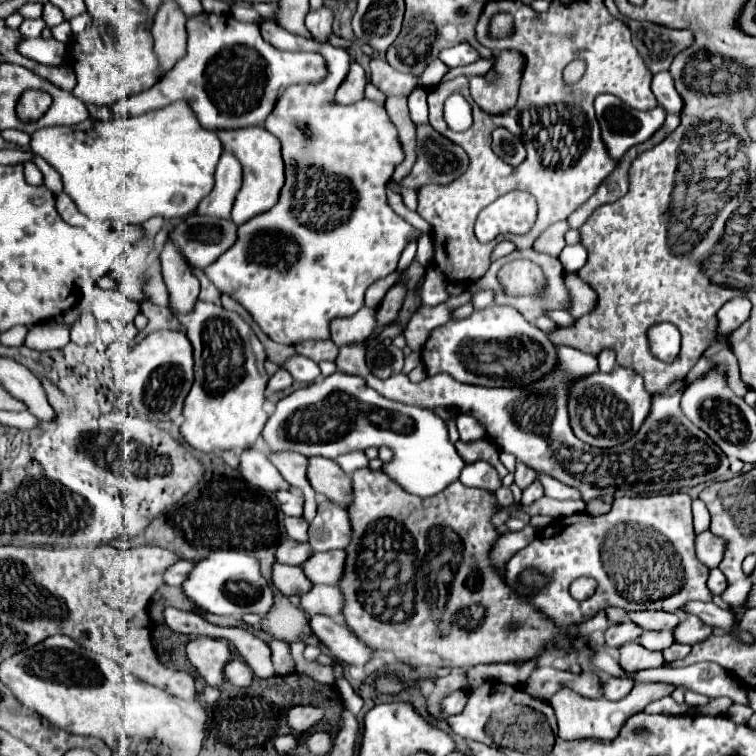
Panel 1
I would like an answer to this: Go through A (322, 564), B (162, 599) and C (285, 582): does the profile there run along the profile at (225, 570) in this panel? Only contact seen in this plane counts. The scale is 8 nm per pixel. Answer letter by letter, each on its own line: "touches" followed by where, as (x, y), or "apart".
A: apart
B: touches (191, 599)
C: touches (272, 583)

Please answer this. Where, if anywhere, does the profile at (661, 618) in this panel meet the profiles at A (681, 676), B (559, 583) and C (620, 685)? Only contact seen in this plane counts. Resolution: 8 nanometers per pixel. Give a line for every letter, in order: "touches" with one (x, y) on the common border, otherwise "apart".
A: apart
B: touches (653, 610)
C: apart

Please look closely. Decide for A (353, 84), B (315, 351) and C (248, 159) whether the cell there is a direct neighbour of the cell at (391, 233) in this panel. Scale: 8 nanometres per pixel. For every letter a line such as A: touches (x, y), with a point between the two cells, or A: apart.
A: touches (338, 88)
B: touches (312, 339)
C: touches (284, 176)

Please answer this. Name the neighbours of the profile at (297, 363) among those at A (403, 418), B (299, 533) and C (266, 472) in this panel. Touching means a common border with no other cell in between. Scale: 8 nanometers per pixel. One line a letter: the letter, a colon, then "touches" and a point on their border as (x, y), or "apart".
A: touches (310, 382)
B: apart
C: apart

